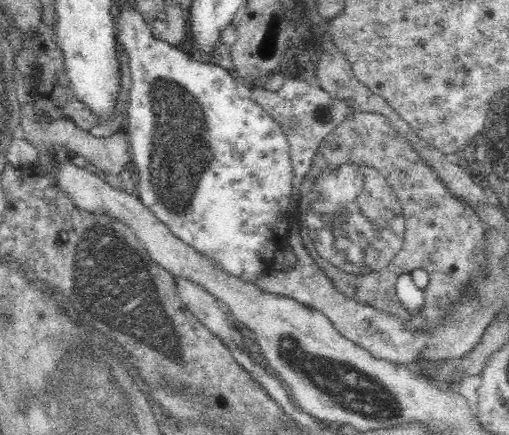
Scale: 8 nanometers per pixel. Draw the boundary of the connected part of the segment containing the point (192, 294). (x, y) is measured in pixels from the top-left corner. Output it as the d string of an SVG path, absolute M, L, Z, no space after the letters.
M186 279L176 286L176 293L182 302L191 310L191 313L209 331L223 342L236 340L235 329L228 326L227 320L231 317L226 315L220 306L219 300L212 296L209 291L198 286L194 281Z

